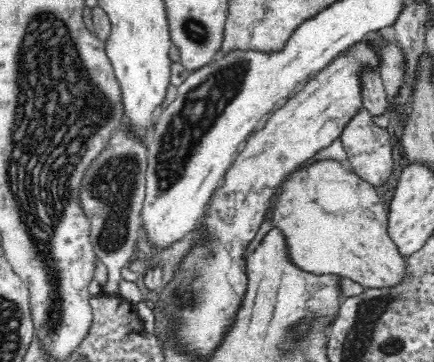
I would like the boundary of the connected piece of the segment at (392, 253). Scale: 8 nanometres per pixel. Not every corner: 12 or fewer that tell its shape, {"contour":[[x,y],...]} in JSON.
{"contour":[[347,163],[283,180],[295,264],[367,290],[405,282],[375,187]]}

